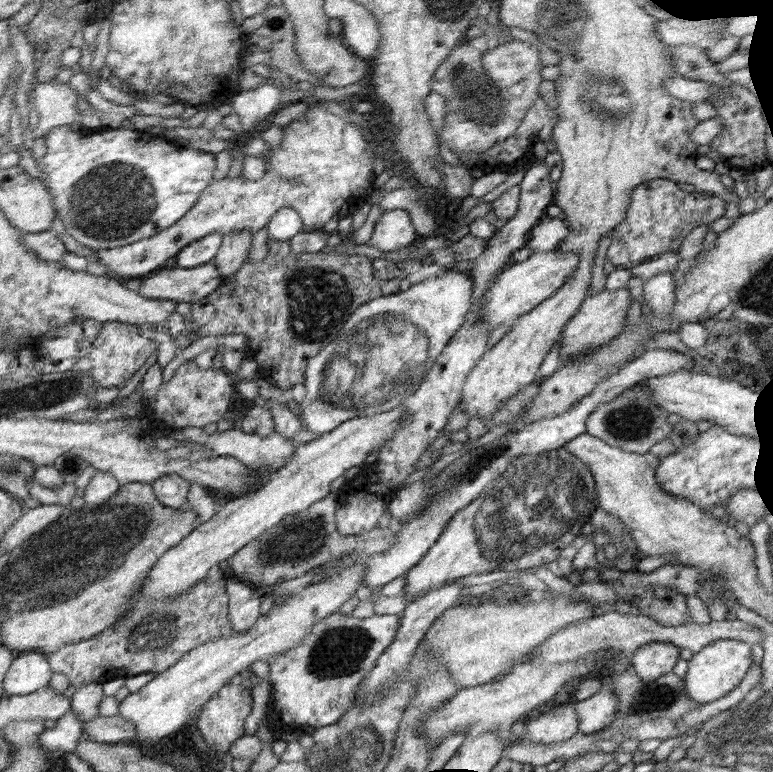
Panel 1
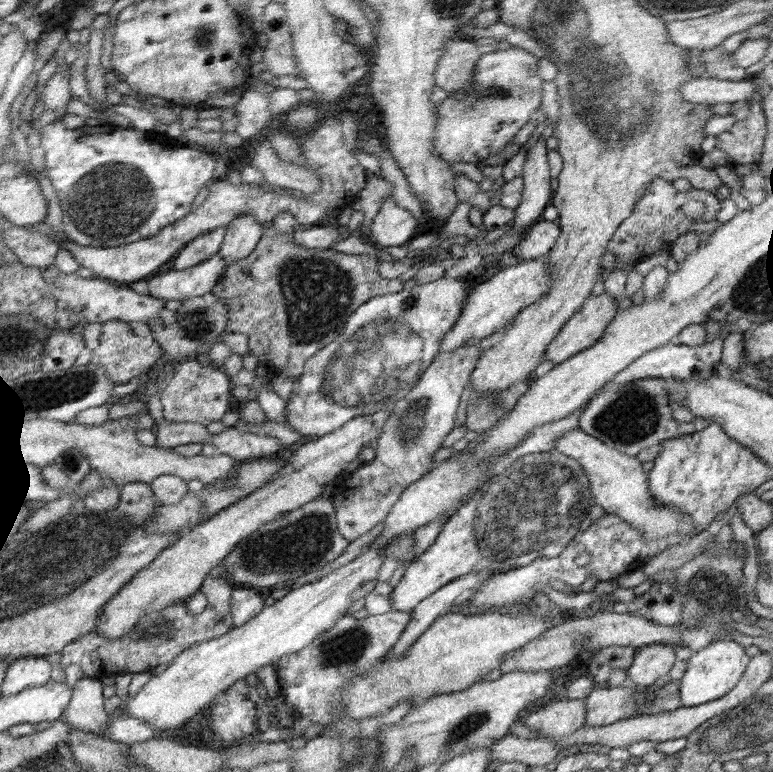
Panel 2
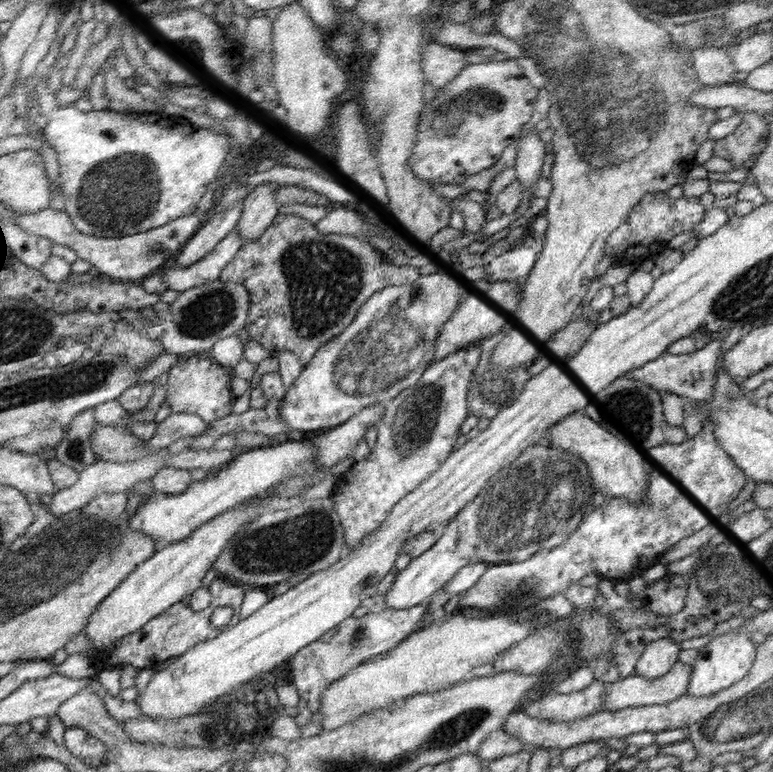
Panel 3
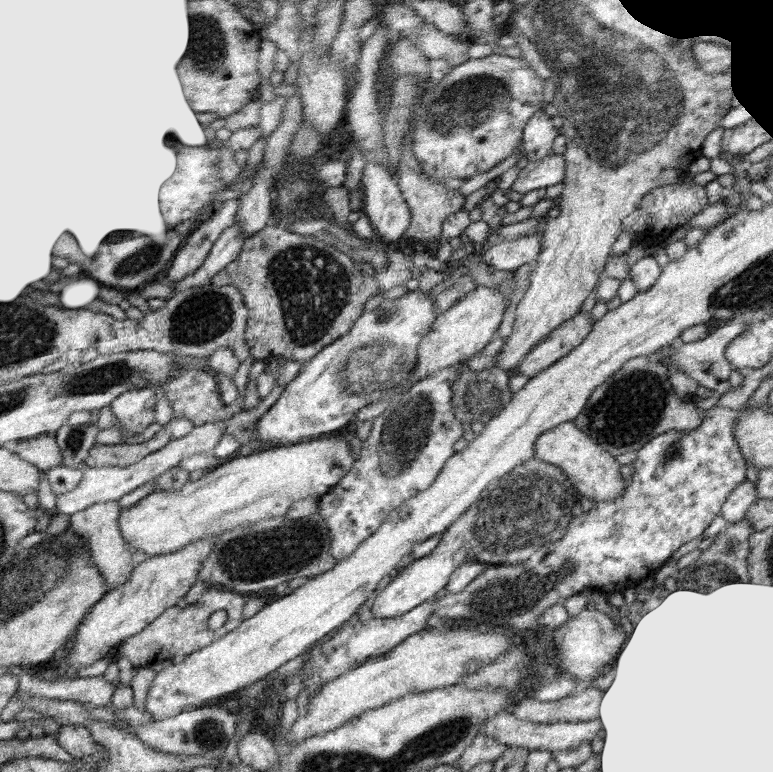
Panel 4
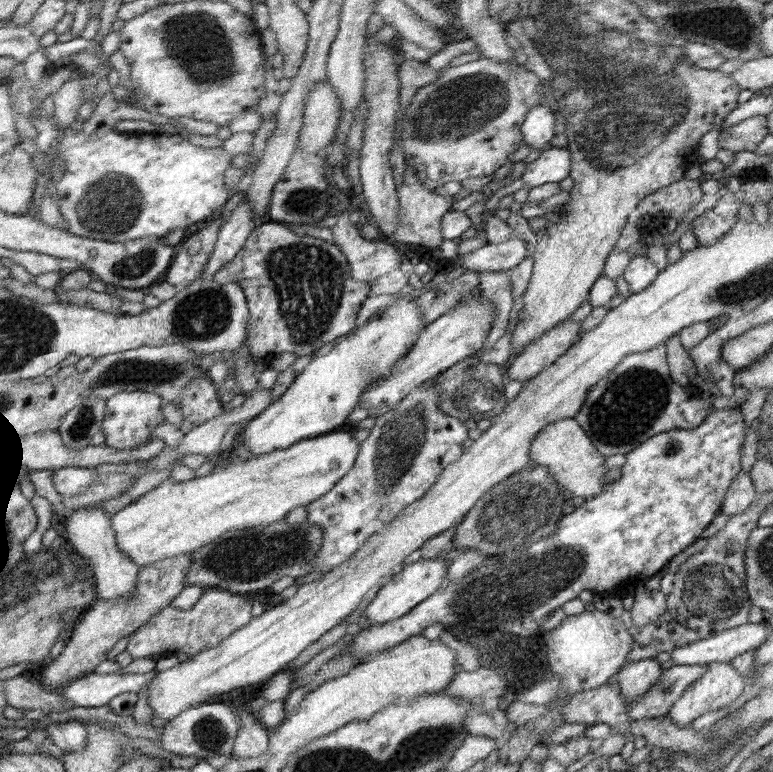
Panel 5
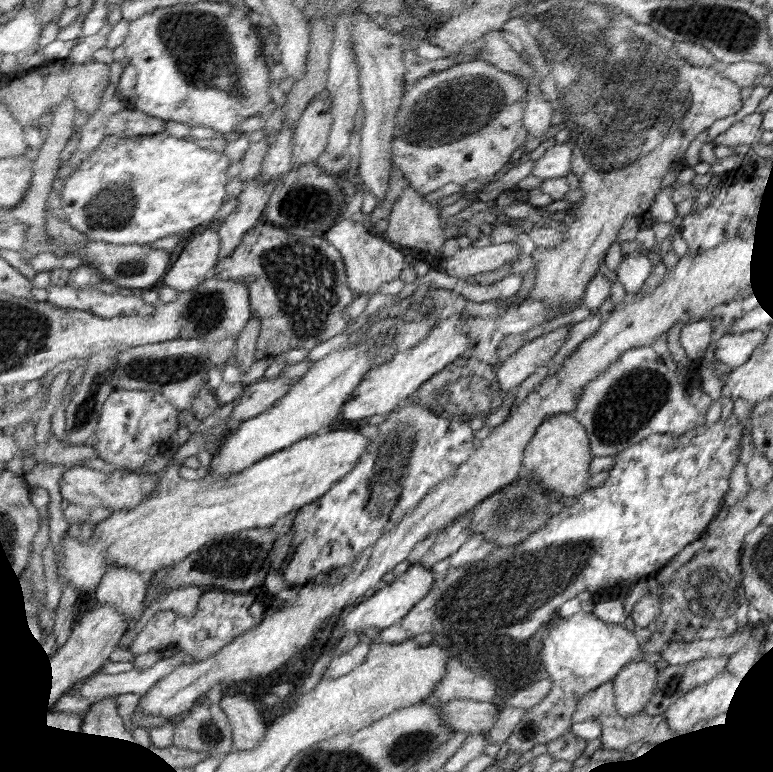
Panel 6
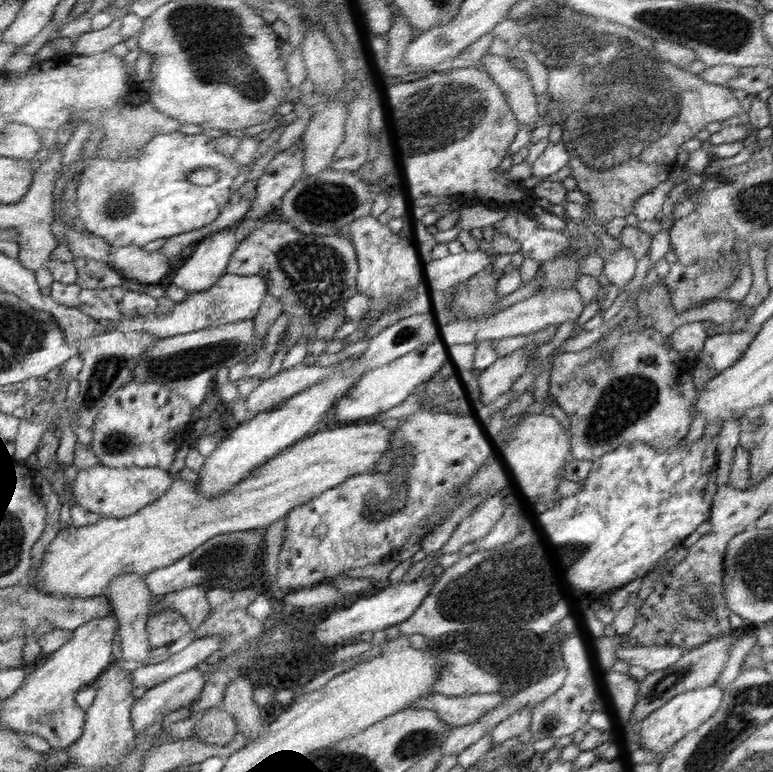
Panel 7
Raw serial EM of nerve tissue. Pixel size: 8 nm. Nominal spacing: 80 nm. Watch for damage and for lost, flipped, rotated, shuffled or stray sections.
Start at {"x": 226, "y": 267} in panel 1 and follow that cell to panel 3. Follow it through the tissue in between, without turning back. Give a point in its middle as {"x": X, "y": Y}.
{"x": 260, "y": 207}

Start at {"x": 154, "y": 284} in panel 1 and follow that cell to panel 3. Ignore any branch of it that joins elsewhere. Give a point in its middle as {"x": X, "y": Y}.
{"x": 209, "y": 270}

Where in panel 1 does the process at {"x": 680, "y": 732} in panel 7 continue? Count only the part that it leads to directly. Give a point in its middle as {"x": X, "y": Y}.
{"x": 713, "y": 672}

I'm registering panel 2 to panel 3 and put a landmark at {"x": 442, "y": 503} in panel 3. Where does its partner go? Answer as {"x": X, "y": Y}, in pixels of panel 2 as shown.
{"x": 436, "y": 509}

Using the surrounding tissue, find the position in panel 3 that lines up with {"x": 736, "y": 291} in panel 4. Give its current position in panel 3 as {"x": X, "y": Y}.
{"x": 726, "y": 302}

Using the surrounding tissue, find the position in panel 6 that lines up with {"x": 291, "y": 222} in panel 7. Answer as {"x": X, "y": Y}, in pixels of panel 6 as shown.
{"x": 276, "y": 228}

